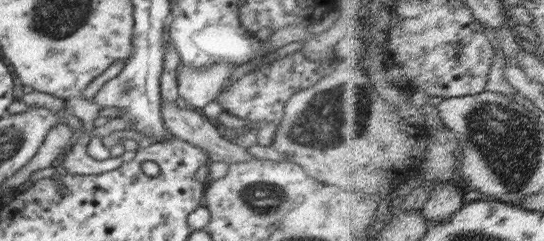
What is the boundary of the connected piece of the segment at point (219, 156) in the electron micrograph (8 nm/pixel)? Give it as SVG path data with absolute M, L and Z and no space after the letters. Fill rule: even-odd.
M164 99L160 101L160 113L162 115L162 121L164 121L164 127L168 129L173 138L180 139L184 142L188 142L196 147L201 147L206 153L210 162L225 162L230 165L231 163L244 163L244 161L250 161L254 159L246 149L237 143L229 142L221 136L219 132L220 127L218 124L202 115L200 111L193 108L180 109L176 106L176 103L164 102Z

